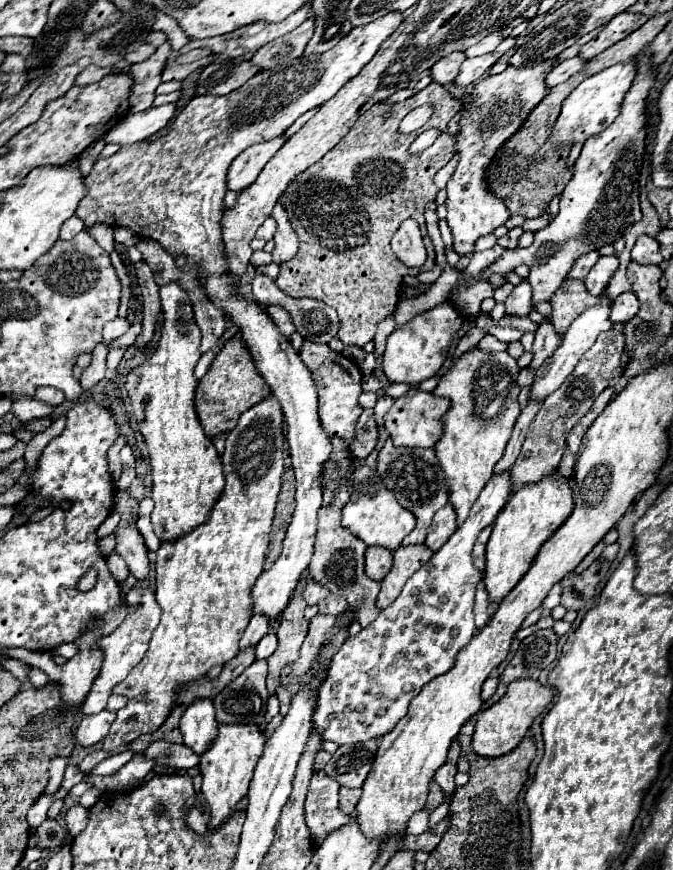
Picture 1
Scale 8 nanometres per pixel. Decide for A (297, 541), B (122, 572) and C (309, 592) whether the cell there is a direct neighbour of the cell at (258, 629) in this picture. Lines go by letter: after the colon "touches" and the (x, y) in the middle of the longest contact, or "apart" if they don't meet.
A: touches (264, 614)
B: apart
C: apart

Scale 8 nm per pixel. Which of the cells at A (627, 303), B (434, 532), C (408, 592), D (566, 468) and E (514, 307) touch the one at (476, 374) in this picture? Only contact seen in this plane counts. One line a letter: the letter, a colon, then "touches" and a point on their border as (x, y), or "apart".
A: apart
B: touches (455, 512)
C: touches (475, 500)
D: apart
E: apart

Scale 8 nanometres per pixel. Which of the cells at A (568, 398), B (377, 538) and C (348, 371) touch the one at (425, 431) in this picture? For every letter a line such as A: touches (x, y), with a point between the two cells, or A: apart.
A: apart
B: apart
C: apart

